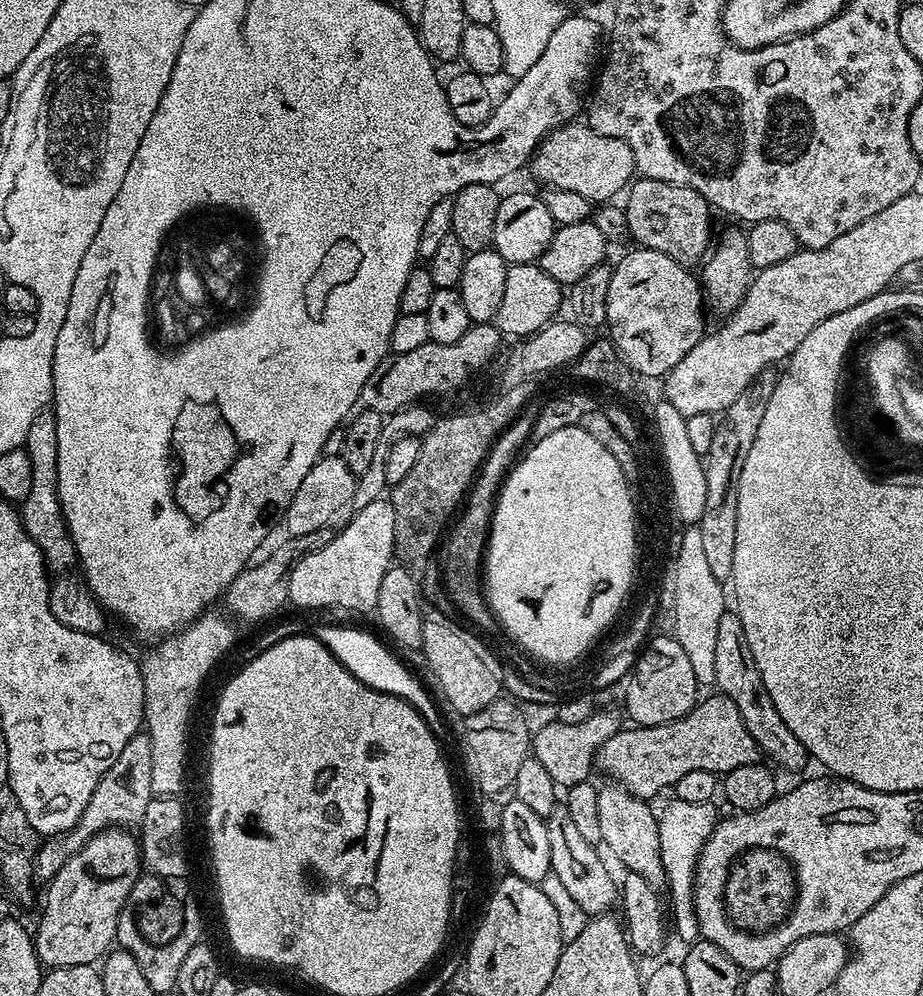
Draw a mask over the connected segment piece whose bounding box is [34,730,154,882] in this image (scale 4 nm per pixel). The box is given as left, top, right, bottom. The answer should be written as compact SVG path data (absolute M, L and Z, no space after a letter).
M141 730L134 734L134 738L130 738L126 750L122 750L122 754L118 754L114 766L110 770L106 770L106 774L98 782L98 786L94 786L94 794L90 794L90 802L86 802L86 810L82 810L82 818L78 818L76 825L69 832L47 837L37 847L35 875L39 879L41 876L41 881L47 882L58 870L62 870L62 866L66 866L68 859L91 836L96 836L108 828L139 825L141 818L146 814L146 806L150 806L150 802L154 798L151 790L152 777L153 751L150 746L150 738L146 731Z

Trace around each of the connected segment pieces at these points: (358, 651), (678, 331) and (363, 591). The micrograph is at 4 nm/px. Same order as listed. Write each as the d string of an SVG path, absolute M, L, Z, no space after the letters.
M324 626L318 631L320 639L336 660L344 668L354 674L356 680L361 681L368 688L382 693L389 693L411 705L413 711L419 713L421 719L427 722L429 733L442 740L446 728L442 725L440 714L423 684L400 662L399 658L390 652L374 635L348 626Z
M639 246L633 249L633 252L626 253L612 268L606 328L612 331L612 344L637 377L663 378L670 370L674 370L674 366L678 366L678 362L682 362L682 358L686 358L686 354L690 354L690 350L694 350L694 346L698 346L698 342L706 334L706 301L699 279L693 273L691 276L688 273L691 271L685 265L674 262L674 258L658 250Z
M381 498L354 516L328 546L301 556L292 565L288 594L292 604L300 608L353 608L356 612L375 609L378 586L394 564L394 506L391 499Z

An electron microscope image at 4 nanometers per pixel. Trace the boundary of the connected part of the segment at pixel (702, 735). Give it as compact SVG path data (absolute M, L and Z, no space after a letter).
M722 694L708 696L699 701L695 708L688 711L683 720L676 720L672 724L659 724L649 728L628 726L614 733L596 752L595 767L605 772L605 777L618 782L619 787L626 789L642 800L651 801L652 796L659 794L663 788L671 789L685 774L693 770L710 770L723 774L734 770L738 766L755 764L758 760L758 749L754 738L750 738L750 730L746 730L746 722L742 722L742 714L738 714L738 706L730 702Z

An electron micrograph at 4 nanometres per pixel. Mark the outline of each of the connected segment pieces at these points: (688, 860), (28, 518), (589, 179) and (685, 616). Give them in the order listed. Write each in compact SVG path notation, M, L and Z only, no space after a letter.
M672 798L658 816L658 850L662 854L662 870L666 892L672 895L670 900L670 924L676 927L676 932L682 939L692 942L700 936L700 927L696 917L696 907L692 901L692 887L696 877L696 863L700 852L706 846L710 834L716 829L715 803L712 802L682 802Z
M45 410L38 414L38 418L34 418L23 447L30 454L30 464L34 471L30 495L24 499L23 504L19 505L18 511L26 534L30 534L32 541L42 550L48 566L51 576L48 590L50 610L54 618L62 622L62 626L78 630L82 634L99 636L105 631L103 628L106 613L96 603L82 579L82 572L76 559L76 547L68 533L64 511L58 498L58 426L55 411Z
M584 122L563 124L562 127L549 132L536 153L533 154L530 161L531 168L533 174L544 183L544 186L558 190L574 190L574 194L582 194L582 198L593 202L608 200L611 196L618 195L620 191L621 195L629 187L633 177L637 175L634 150L630 150L630 146L626 146L624 140L598 134Z
M692 554L692 558L682 558L682 560L686 560L686 562L680 562L680 564L686 564L686 566L684 566L684 572L677 573L677 607L680 609L680 646L682 646L682 651L689 656L690 666L693 667L694 678L697 685L704 686L704 684L709 684L709 686L712 686L716 683L714 645L718 643L718 621L722 619L722 614L726 611L726 604L724 604L724 592L726 596L726 588L721 580L714 578L714 573L711 572L704 554Z

